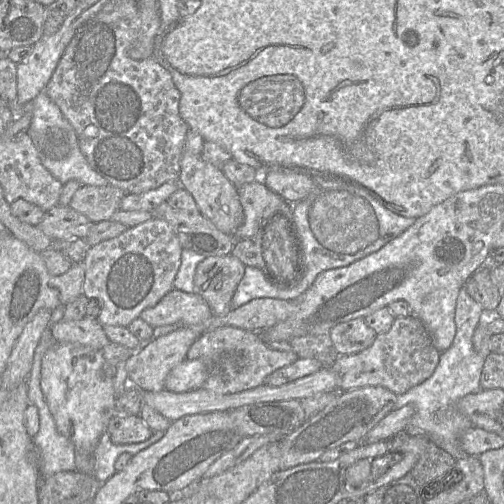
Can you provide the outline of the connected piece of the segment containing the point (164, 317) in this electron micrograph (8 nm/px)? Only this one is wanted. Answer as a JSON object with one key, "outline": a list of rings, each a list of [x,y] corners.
{"outline":[[[173,289],[155,306],[143,310],[140,318],[153,328],[165,325],[195,327],[205,324],[212,315],[201,295]]]}

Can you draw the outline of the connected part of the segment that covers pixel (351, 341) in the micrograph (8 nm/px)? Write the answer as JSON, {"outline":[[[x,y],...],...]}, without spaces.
{"outline":[[[355,318],[335,325],[329,336],[339,355],[352,355],[368,348],[376,332],[366,325],[363,318]]]}

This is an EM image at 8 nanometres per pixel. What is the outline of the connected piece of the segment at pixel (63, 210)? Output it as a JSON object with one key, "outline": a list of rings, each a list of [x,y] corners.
{"outline":[[[57,205],[45,212],[37,227],[53,240],[85,238],[93,223],[69,206]]]}

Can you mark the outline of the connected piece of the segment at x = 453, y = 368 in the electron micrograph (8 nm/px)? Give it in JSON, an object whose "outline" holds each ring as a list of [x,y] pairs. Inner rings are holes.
{"outline":[[[463,286],[457,296],[455,306],[456,333],[451,346],[441,353],[439,363],[431,377],[407,392],[397,395],[395,409],[407,404],[414,405],[415,413],[405,430],[412,434],[425,434],[438,447],[450,453],[455,459],[467,457],[459,444],[463,432],[473,427],[470,419],[457,408],[458,401],[468,394],[482,390],[480,376],[485,358],[473,348],[473,335],[476,327],[486,318],[486,312],[467,292]]]}

